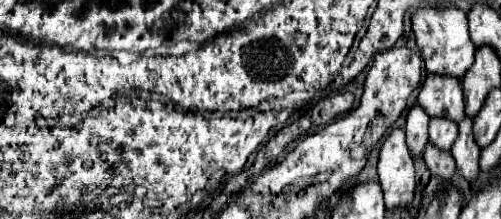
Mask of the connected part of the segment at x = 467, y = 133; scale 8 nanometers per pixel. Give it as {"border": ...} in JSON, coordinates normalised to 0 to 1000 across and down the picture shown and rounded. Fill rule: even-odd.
{"border":[[[928,530],[916,566],[916,621],[900,667],[900,703],[912,740],[912,776],[932,813],[932,822],[948,822],[956,795],[956,694],[960,676],[952,667],[948,630],[944,630],[944,539]]]}

